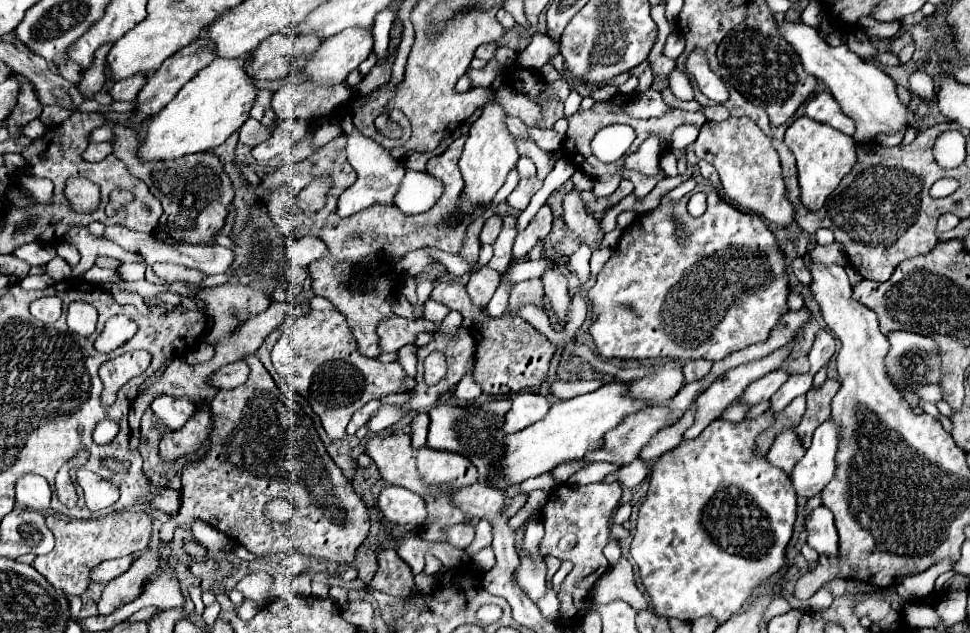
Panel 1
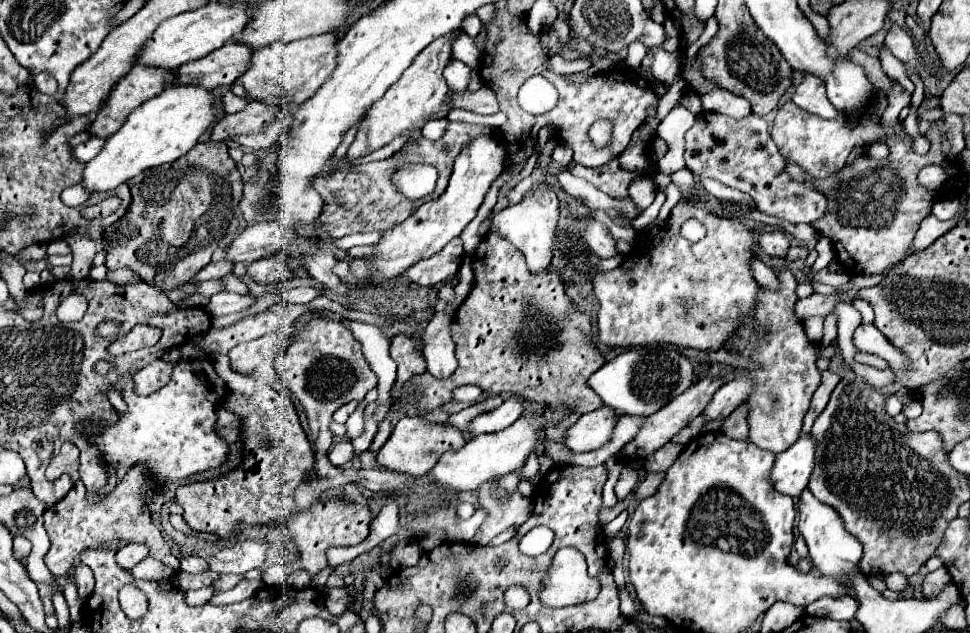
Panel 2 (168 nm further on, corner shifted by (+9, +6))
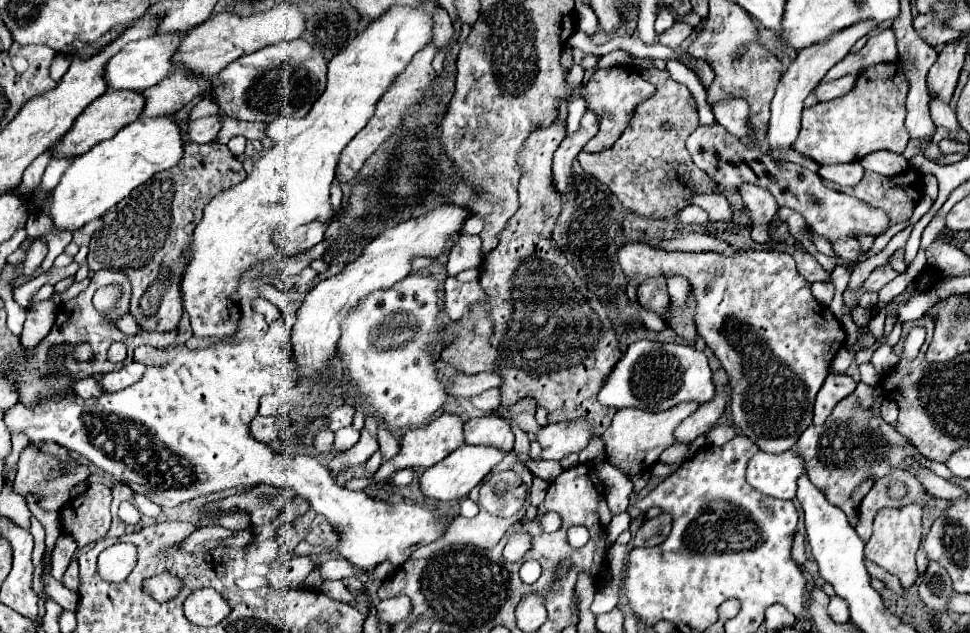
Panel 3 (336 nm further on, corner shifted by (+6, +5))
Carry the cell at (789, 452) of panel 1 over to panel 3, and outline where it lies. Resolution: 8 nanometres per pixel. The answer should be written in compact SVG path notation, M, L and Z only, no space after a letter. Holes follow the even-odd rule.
M634 242L620 246L616 250L616 258L624 274L636 276L638 284L642 284L646 278L668 278L672 274L678 274L694 286L694 296L698 300L698 334L712 348L730 378L730 408L734 424L744 436L748 436L760 446L760 450L768 454L780 454L792 448L798 442L800 434L812 424L814 398L830 372L830 362L846 342L842 324L834 318L828 306L820 304L810 294L810 282L800 278L794 266L794 258L778 250L740 250L734 258L726 258L716 252L666 252L654 250L648 244Z

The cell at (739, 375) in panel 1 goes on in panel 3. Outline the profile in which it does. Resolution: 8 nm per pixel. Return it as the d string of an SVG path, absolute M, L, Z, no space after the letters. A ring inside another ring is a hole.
M682 402L676 404L672 410L664 410L658 414L636 408L618 410L610 428L602 436L606 444L606 460L616 468L622 468L626 474L638 474L650 470L658 462L660 454L674 444L674 430L678 428L678 424L696 410L698 410L698 402Z

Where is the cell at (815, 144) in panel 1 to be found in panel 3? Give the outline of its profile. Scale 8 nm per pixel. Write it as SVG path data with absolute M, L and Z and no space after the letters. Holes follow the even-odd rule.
M884 64L874 66L858 76L856 88L844 98L830 102L818 102L812 108L802 112L802 128L792 144L796 152L814 162L822 164L840 164L860 160L876 150L890 150L902 154L910 136L904 126L904 102L908 94L908 82L902 74L902 64Z

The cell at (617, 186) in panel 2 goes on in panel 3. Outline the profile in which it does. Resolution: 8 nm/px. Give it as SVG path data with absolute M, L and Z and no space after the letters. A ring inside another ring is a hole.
M644 68L640 76L656 86L656 96L648 102L642 102L630 126L624 130L622 138L608 150L598 154L578 154L578 162L582 170L594 176L598 182L606 184L610 192L622 202L624 208L634 210L644 218L658 218L658 220L676 220L678 210L686 206L686 198L700 192L720 192L718 186L708 178L708 174L700 172L684 142L696 130L698 112L688 106L688 88L668 74L668 70L660 68ZM670 122L672 128L664 130L662 124Z

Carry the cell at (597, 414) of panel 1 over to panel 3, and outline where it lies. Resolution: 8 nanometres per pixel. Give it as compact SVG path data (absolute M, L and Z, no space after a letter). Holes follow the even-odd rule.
M462 444L460 448L456 448L452 454L448 454L442 462L434 464L432 468L424 470L424 474L420 476L420 490L428 496L428 498L436 498L436 500L462 500L468 496L468 492L482 482L482 478L486 474L490 474L490 470L500 464L504 460L508 452L502 448L494 448L494 446L470 446L470 444Z

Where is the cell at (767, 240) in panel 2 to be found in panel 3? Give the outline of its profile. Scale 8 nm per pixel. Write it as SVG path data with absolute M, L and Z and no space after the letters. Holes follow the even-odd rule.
M742 186L740 188L744 206L752 214L752 240L758 244L772 242L768 232L768 222L774 218L778 206L772 196L768 196L768 190L760 190L758 186Z

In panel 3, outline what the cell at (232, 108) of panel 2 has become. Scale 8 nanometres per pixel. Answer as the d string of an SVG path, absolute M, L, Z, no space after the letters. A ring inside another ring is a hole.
M206 96L202 102L198 102L192 112L190 112L190 118L196 120L196 118L204 118L204 116L212 116L212 114L220 114L220 106L216 106L218 102L210 96Z

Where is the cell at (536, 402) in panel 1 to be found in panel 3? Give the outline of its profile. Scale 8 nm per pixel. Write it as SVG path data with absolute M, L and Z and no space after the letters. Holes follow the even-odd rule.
M492 414L492 416L470 418L464 424L464 440L466 444L486 444L486 446L500 446L504 450L512 450L514 434L506 418Z

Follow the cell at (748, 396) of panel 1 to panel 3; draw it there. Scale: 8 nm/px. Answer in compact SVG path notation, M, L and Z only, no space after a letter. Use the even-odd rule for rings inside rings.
M716 392L710 402L702 404L692 416L688 416L676 428L676 442L692 442L700 434L706 434L722 418L726 404L728 404L728 396L724 392Z

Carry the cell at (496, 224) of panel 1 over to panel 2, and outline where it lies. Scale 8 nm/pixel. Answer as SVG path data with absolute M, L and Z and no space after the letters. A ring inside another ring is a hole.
M541 183L537 189L531 189L525 197L525 201L521 201L519 205L511 205L499 213L495 213L491 227L495 227L499 231L501 237L513 241L513 245L517 249L521 249L521 253L527 257L527 267L533 273L539 273L543 267L547 267L551 263L553 257L553 237L555 237L555 225L559 219L559 197L557 191L551 183Z

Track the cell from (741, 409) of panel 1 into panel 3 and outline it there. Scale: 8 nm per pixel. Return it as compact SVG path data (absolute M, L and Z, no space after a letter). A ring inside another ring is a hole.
M676 442L676 444L672 444L672 446L660 456L660 462L680 466L686 458L688 458L688 444L686 444L686 442Z

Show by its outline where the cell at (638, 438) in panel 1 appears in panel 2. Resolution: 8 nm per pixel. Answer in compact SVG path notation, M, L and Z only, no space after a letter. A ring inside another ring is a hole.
M609 407L589 411L581 415L565 433L565 445L573 453L585 453L599 449L611 437L611 431L617 423L617 415Z

